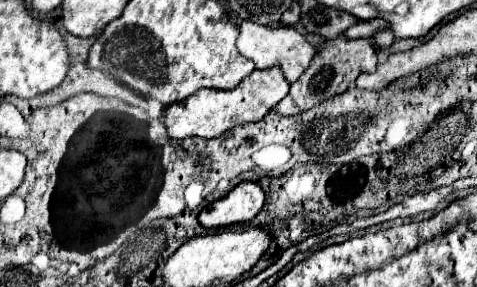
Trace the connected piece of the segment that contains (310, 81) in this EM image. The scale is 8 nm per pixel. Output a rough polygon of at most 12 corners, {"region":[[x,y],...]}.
{"region":[[328,40],[276,110],[300,114],[342,94],[378,52],[370,40]]}

